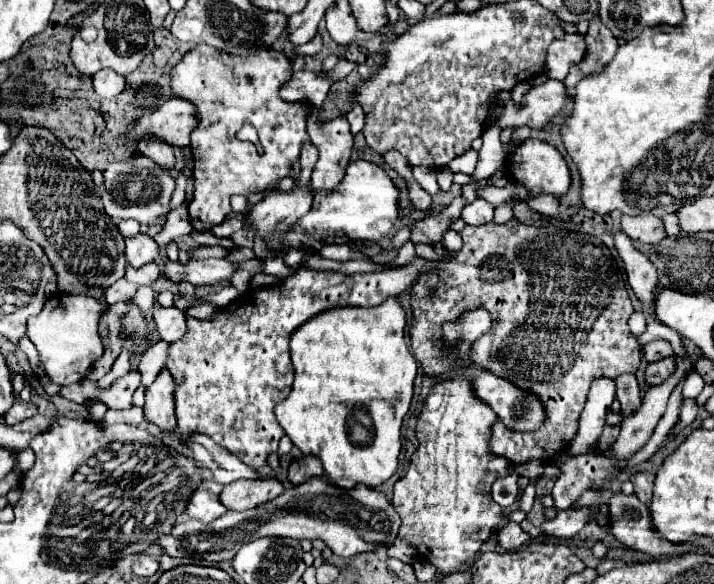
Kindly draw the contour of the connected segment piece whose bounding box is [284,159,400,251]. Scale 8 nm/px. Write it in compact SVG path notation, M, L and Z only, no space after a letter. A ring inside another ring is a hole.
M352 161L348 165L348 171L342 179L342 183L330 191L330 193L318 193L316 195L316 207L310 209L308 215L296 223L288 239L284 241L288 247L312 247L312 249L322 249L324 245L334 245L334 243L346 243L354 245L358 241L374 241L378 243L384 239L396 219L398 219L398 193L400 189L392 183L388 173L378 167L372 161Z

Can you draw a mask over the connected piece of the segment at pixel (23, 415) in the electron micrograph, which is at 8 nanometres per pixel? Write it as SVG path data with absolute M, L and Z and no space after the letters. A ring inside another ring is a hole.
M16 401L14 407L4 415L4 419L8 425L16 425L32 415L38 415L38 407L32 401Z

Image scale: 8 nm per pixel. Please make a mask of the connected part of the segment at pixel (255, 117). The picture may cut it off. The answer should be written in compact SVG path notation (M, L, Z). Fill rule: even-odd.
M210 45L194 47L180 63L170 71L172 95L188 101L198 109L198 127L190 135L190 149L194 155L194 199L190 201L190 223L196 231L210 231L220 225L232 213L230 199L234 195L250 197L254 193L266 193L270 185L276 185L282 177L294 175L294 163L300 157L304 143L310 143L306 121L312 109L308 101L284 101L280 89L292 77L292 61L282 52L268 51L267 54L247 55L238 59L235 53L214 51ZM250 121L258 131L258 145L236 139L236 133Z

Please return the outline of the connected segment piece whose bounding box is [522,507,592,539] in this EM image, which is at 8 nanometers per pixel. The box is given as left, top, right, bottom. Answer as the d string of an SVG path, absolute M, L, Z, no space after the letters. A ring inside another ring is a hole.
M580 507L580 509L566 509L566 511L558 511L556 519L546 521L542 527L536 527L528 521L522 521L522 529L530 531L532 537L538 537L540 531L546 535L554 535L560 539L568 539L574 537L576 533L580 533L592 519L592 509L590 507Z

